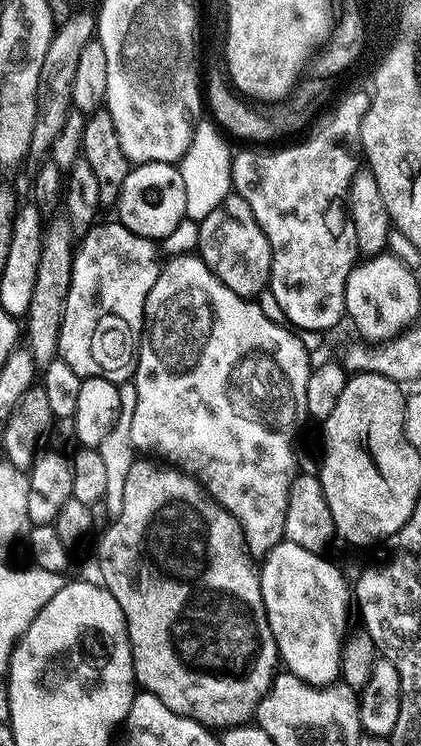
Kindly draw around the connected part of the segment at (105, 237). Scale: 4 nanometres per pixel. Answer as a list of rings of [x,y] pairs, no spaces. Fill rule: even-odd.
[[[96,222],[79,241],[73,258],[73,272],[65,298],[57,350],[59,359],[64,360],[66,366],[70,366],[81,378],[97,376],[118,385],[133,379],[134,365],[144,334],[146,294],[150,294],[150,286],[154,286],[162,267],[162,256],[156,253],[156,248],[153,241],[134,234],[119,222]]]

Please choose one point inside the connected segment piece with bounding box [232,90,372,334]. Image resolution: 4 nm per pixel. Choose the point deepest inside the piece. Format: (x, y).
(294, 192)

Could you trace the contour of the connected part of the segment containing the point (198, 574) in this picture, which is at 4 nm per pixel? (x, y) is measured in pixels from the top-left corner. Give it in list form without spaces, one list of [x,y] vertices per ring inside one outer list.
[[[152,458],[134,460],[126,476],[126,484],[119,487],[118,494],[120,494],[120,513],[118,511],[115,513],[111,524],[99,537],[101,540],[96,548],[96,556],[100,559],[101,577],[99,576],[99,579],[108,592],[114,594],[126,618],[137,685],[143,691],[157,696],[166,706],[170,706],[174,714],[182,714],[186,718],[197,720],[209,730],[220,730],[231,728],[235,724],[249,723],[255,717],[256,706],[261,697],[272,684],[273,678],[278,675],[278,653],[274,634],[270,630],[270,622],[266,618],[266,606],[262,602],[260,573],[254,567],[254,558],[248,553],[242,526],[187,472],[165,466]]]

